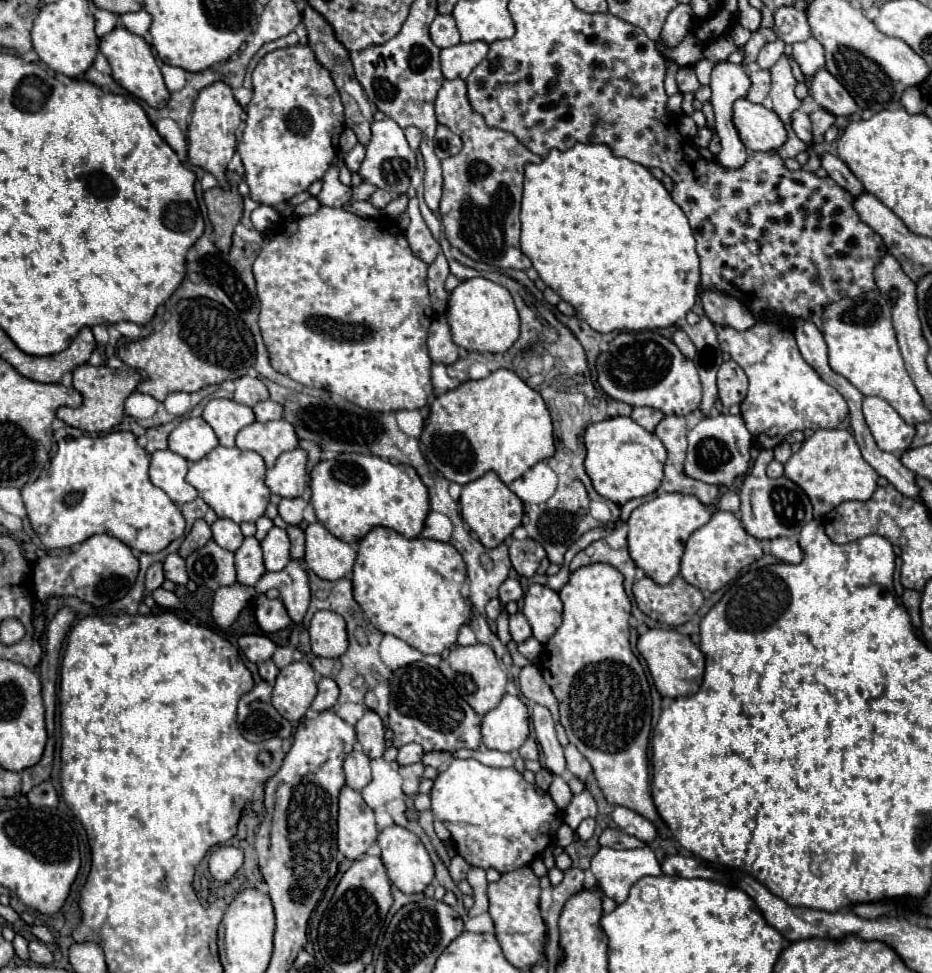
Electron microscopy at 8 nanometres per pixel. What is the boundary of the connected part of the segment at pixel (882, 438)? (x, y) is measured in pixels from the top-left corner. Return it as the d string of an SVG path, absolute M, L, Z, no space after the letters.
M865 397L863 415L881 451L899 455L913 443L915 427L905 423L885 399Z

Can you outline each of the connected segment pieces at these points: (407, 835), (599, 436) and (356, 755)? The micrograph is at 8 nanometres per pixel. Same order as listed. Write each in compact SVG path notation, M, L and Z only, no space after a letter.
M393 825L393 827L387 827L379 833L377 843L381 847L381 859L387 867L387 875L393 881L393 885L399 887L403 893L423 893L427 889L427 885L433 881L435 869L429 859L429 853L425 851L425 847L417 839L417 835L413 835L405 827Z
M617 415L589 425L585 431L585 447L585 469L601 497L615 501L617 505L625 505L629 499L645 497L659 489L667 451L655 433L643 429L631 417Z
M357 747L353 749L347 757L345 757L345 777L347 777L347 785L351 789L361 791L365 785L371 783L371 767L369 767L369 757Z

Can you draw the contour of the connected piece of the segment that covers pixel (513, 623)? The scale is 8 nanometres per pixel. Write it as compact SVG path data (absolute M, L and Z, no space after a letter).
M523 613L511 615L511 619L509 619L509 631L511 631L511 637L513 637L513 641L517 645L525 643L531 637L531 627L529 627L529 623L527 623L527 619L525 619Z

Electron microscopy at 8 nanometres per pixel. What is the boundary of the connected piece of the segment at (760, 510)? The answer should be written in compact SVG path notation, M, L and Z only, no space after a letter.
M767 449L761 451L753 469L743 479L743 485L739 491L743 527L749 535L753 535L759 541L761 539L775 539L775 537L789 537L789 539L799 537L801 527L813 519L811 501L809 501L807 493L797 483L793 483L791 479L767 477L765 463L767 463Z

